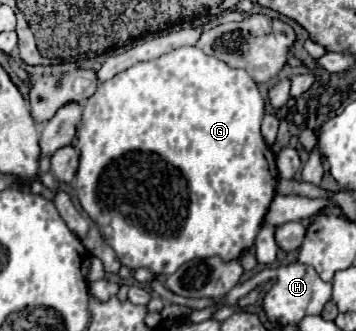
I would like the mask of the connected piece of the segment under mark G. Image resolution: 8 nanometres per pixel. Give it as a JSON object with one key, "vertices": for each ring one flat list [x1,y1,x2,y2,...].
{"vertices":[[181,46,175,48,157,60,139,62,119,74,115,74,111,80,103,82,97,92,87,98,83,108,83,118,79,124,77,144,79,150,79,168,75,174,75,190,79,196,79,202,83,210,89,214,89,218,99,226,105,242,115,250,121,264,125,264,129,270,135,268,149,268,155,274,173,274,181,264,193,260,193,258,209,258,209,256,221,256,223,260,235,260,245,248,251,248,255,244,257,232,261,230,261,220,265,218,269,204,277,190,277,166,275,166,275,154,269,154,271,148,265,144,261,136,261,120,265,114,265,102,257,90,257,84,249,74,241,68,229,68,225,62,205,54,197,46]]}

